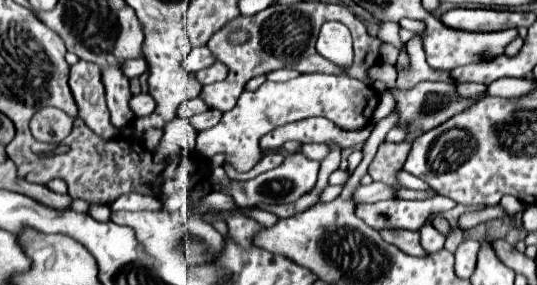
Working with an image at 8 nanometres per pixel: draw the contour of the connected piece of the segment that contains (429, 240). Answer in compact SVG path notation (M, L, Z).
M426 223L422 229L420 229L420 245L424 247L424 251L428 253L434 253L434 251L440 251L444 247L444 235L440 231L436 231L430 223Z

